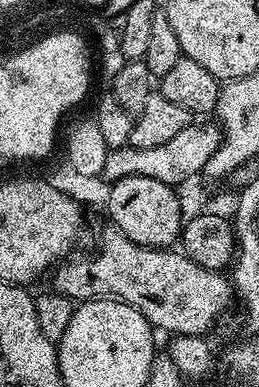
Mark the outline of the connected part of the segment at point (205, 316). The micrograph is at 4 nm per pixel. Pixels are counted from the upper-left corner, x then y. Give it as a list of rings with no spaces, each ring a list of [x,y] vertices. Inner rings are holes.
[[[105,227],[100,248],[93,255],[77,254],[55,268],[51,276],[54,290],[73,301],[121,299],[141,311],[153,328],[172,331],[173,336],[207,336],[208,330],[223,317],[224,310],[234,300],[231,278],[219,271],[202,269],[202,265],[190,261],[183,250],[143,247],[115,227]]]

